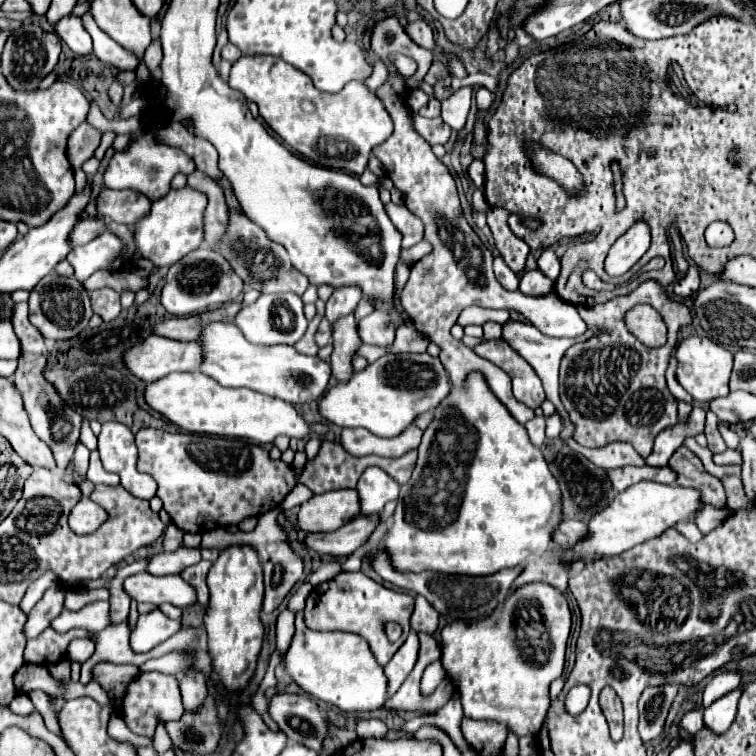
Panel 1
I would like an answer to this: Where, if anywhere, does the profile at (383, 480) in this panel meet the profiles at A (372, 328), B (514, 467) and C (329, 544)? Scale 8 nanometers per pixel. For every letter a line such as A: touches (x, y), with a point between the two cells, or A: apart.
A: apart
B: touches (399, 492)
C: touches (368, 514)

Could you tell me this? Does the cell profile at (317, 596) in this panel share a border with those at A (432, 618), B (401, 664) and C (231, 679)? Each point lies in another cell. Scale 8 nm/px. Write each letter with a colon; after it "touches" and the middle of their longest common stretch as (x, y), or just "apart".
A: touches (412, 612)
B: touches (398, 649)
C: apart

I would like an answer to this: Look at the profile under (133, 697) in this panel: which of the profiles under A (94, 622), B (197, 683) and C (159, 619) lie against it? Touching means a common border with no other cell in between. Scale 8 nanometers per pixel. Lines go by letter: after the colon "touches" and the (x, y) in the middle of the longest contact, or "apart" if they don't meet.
A: apart
B: touches (181, 694)
C: apart

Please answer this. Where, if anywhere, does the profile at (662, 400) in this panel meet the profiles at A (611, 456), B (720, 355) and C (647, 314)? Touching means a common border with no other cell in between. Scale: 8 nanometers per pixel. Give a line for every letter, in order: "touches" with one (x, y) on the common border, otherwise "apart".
A: touches (619, 442)
B: touches (676, 346)
C: touches (661, 317)

